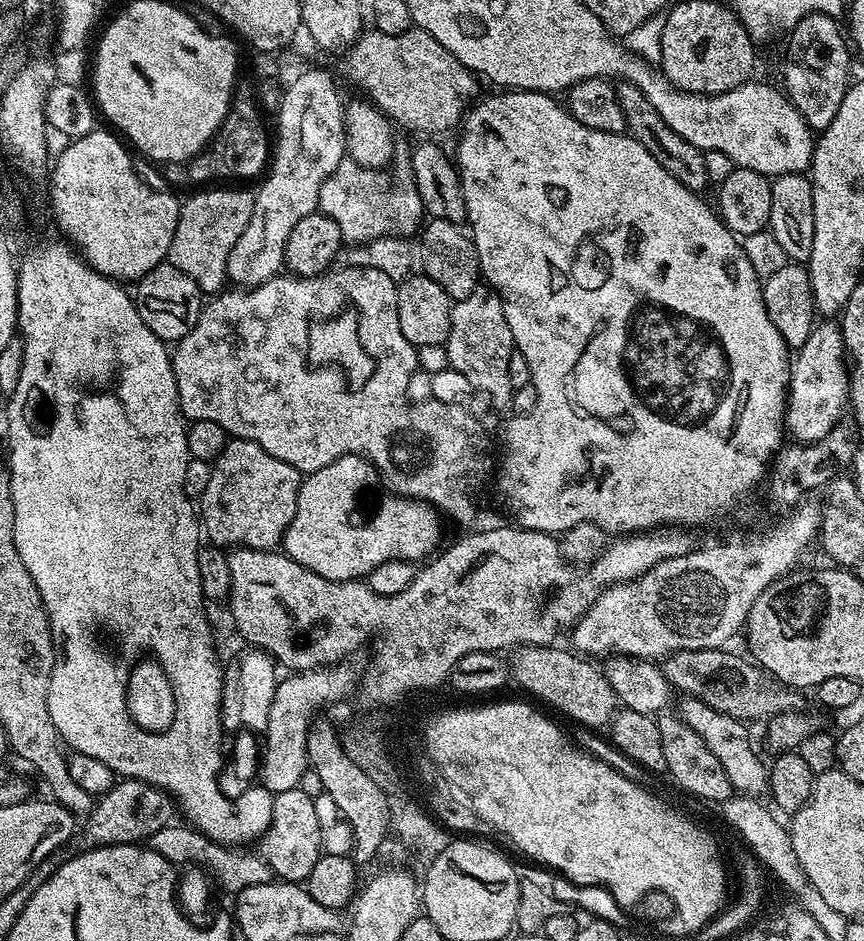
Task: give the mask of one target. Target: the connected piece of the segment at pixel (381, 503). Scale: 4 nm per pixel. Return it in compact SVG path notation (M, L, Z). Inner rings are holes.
M343 456L330 462L330 466L322 466L322 470L309 472L303 477L296 513L284 535L282 548L291 560L314 570L314 574L322 574L322 578L358 580L367 577L374 566L387 560L420 562L431 557L440 540L439 519L441 517L431 504L401 496L385 487L371 460L362 456Z

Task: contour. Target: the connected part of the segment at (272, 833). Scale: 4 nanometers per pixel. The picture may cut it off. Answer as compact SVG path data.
M300 787L282 790L272 797L272 821L259 838L258 854L281 881L303 885L325 851L324 832L320 829L320 812L316 809L316 803Z

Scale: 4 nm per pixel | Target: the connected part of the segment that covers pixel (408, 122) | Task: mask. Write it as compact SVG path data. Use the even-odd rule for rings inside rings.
M419 30L397 36L365 31L343 56L344 68L349 78L365 92L361 93L393 125L400 127L401 124L412 132L420 132L416 134L448 132L455 124L457 127L477 99L477 73L458 62L433 36Z

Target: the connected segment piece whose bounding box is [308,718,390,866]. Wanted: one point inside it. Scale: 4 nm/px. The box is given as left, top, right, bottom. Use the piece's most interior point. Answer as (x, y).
(357, 797)

